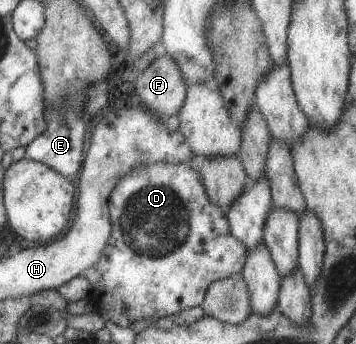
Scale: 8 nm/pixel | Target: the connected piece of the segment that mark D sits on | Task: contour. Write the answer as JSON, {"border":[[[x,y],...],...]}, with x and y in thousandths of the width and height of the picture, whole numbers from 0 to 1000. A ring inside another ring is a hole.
{"border":[[[419,471],[419,477],[396,477],[396,483],[379,483],[368,500],[357,500],[334,529],[329,541],[312,552],[306,564],[306,628],[312,645],[312,674],[306,692],[301,692],[301,709],[289,724],[284,750],[272,753],[272,762],[261,773],[250,773],[244,785],[230,791],[233,808],[250,817],[256,831],[256,855],[244,860],[244,878],[253,890],[264,892],[264,907],[295,913],[303,930],[329,948],[360,951],[396,930],[396,924],[444,927],[452,922],[480,924],[492,910],[542,890],[562,890],[570,878],[576,843],[593,820],[604,814],[621,814],[621,808],[638,808],[638,802],[654,802],[666,791],[677,791],[691,744],[691,715],[666,698],[646,672],[643,651],[632,634],[632,622],[621,616],[621,605],[610,593],[598,593],[587,576],[581,576],[570,535],[565,535],[565,512],[559,512],[553,474],[539,477],[475,477],[472,471]]]}

